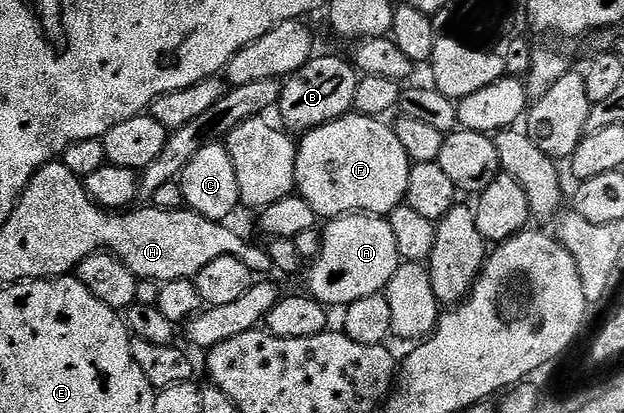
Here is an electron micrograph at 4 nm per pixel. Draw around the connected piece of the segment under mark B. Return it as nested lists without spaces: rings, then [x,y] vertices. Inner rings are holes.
[[[314,55],[301,69],[284,81],[281,89],[279,111],[280,123],[290,133],[304,134],[333,120],[350,115],[355,102],[355,90],[359,73],[348,59],[340,60],[337,56]]]

